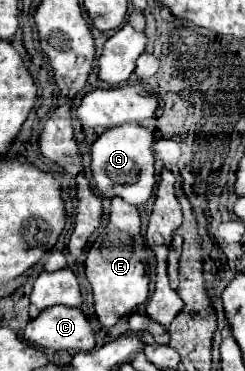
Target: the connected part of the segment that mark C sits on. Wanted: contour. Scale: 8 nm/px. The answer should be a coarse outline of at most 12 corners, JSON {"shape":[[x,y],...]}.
{"shape":[[63,305],[30,319],[24,339],[54,351],[90,351],[86,315]]}

